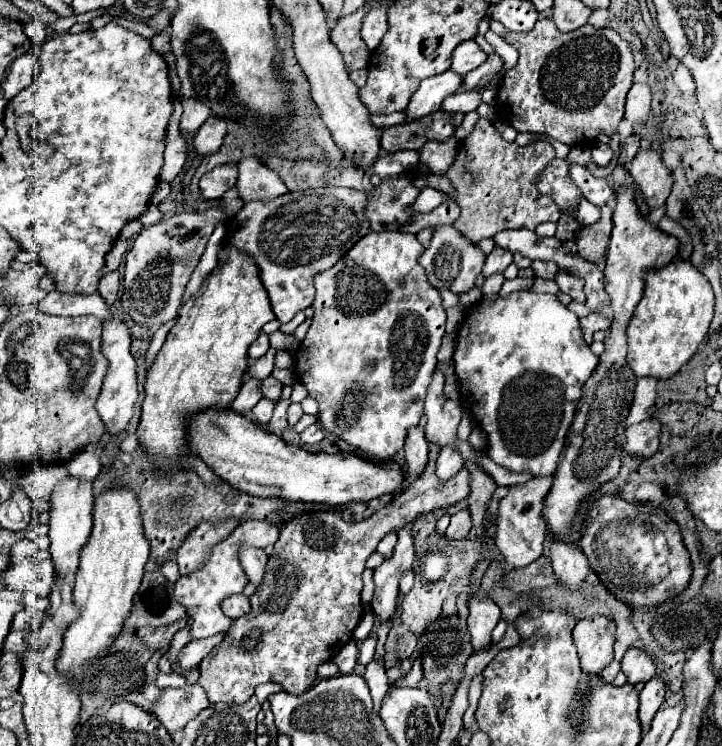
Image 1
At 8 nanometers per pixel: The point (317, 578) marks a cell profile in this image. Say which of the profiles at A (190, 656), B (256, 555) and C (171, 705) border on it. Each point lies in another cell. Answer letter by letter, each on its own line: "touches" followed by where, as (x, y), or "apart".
A: touches (211, 652)
B: touches (264, 571)
C: touches (204, 692)

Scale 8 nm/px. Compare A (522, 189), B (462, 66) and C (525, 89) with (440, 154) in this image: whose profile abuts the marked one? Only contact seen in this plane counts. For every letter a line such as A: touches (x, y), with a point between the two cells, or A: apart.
A: touches (453, 160)
B: apart
C: apart

